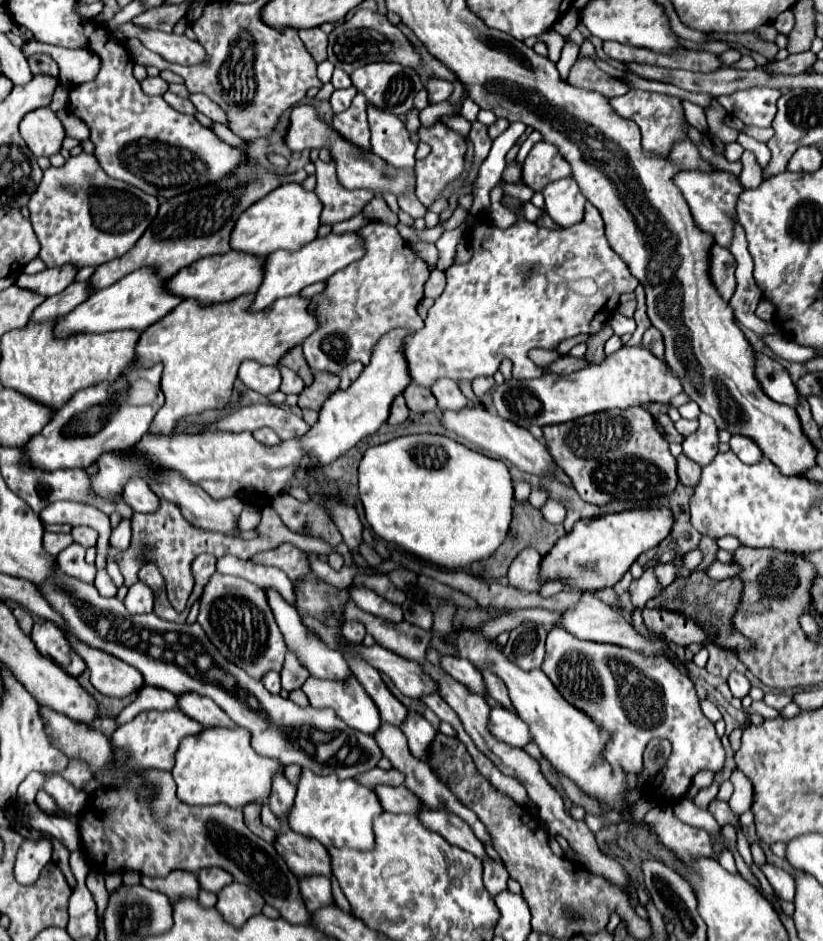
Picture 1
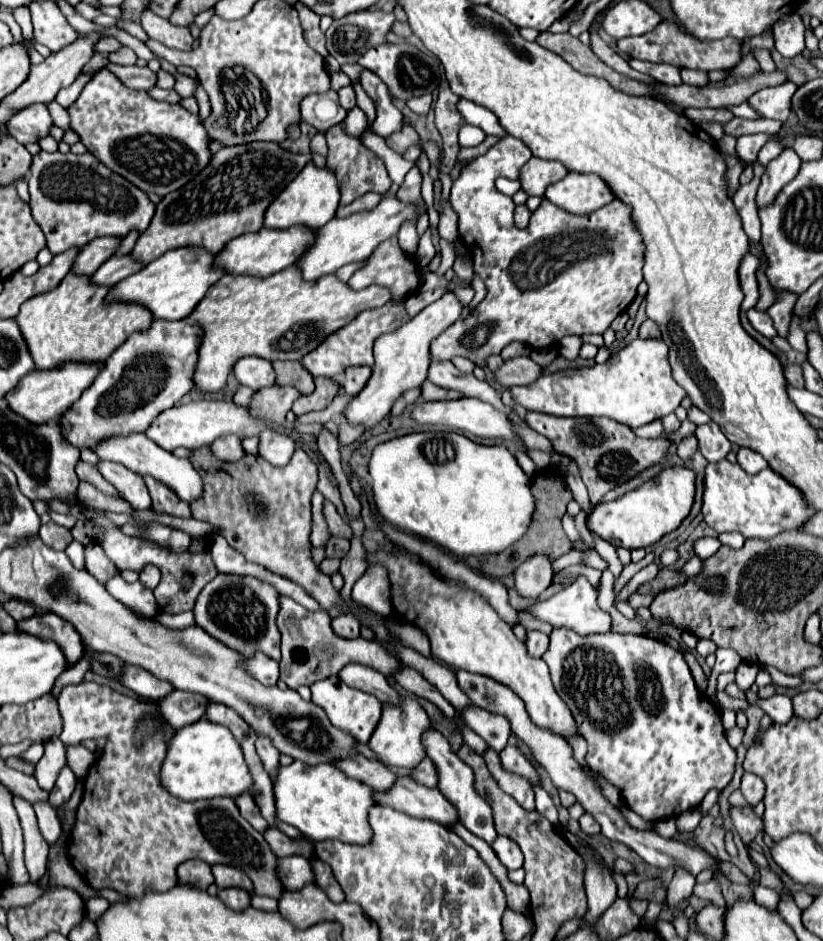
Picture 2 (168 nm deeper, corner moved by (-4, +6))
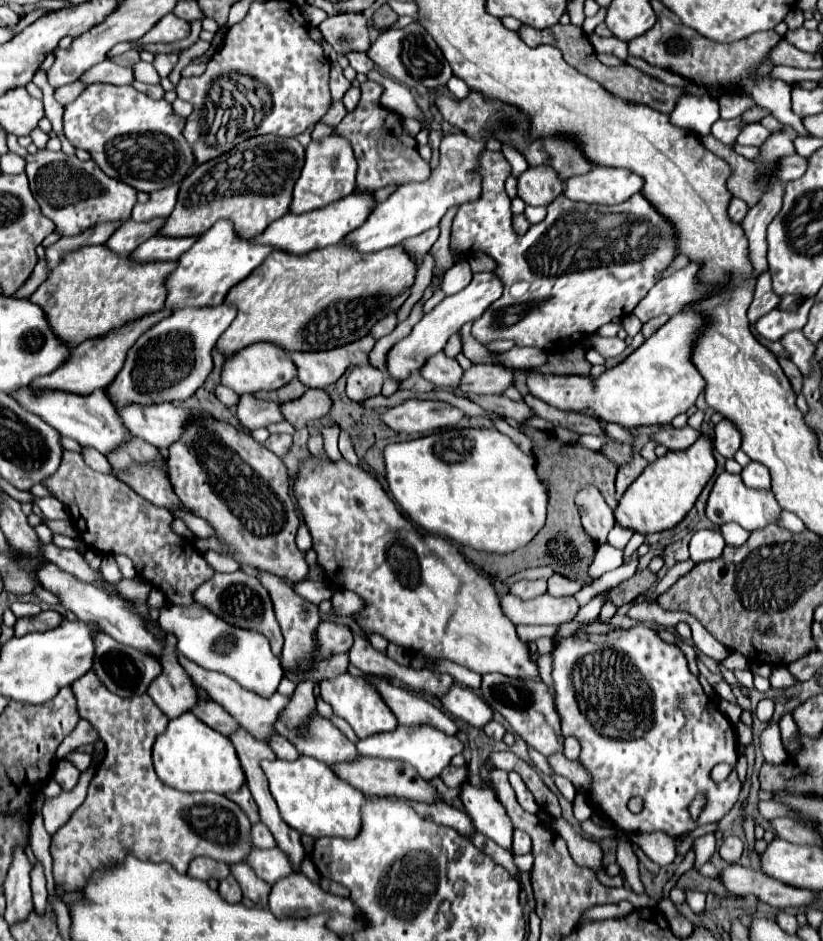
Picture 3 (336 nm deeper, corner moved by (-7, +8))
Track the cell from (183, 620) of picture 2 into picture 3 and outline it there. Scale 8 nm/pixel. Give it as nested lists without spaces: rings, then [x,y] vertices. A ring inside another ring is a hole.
[[[169,633],[166,635],[166,643],[163,661],[161,661],[163,675],[159,675],[151,683],[147,693],[169,719],[175,719],[197,705],[197,693],[189,675],[177,661],[177,639]]]

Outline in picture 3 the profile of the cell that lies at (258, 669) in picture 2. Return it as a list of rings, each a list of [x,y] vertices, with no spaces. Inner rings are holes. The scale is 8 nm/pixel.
[[[199,603],[165,605],[159,613],[157,625],[161,631],[175,635],[177,651],[199,667],[223,673],[237,681],[243,689],[249,689],[261,697],[271,697],[277,691],[277,685],[283,677],[283,669],[279,657],[271,653],[269,641],[267,637],[263,637],[263,633],[227,625],[227,621],[213,615],[207,607]]]

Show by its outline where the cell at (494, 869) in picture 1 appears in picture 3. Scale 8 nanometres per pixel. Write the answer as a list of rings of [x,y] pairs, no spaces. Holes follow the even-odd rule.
[[[515,831],[513,835],[513,855],[531,853],[531,839],[523,831]]]

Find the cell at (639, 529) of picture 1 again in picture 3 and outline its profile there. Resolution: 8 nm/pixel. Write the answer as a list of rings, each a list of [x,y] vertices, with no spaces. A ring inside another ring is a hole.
[[[699,435],[699,439],[689,449],[667,451],[667,455],[647,465],[645,471],[623,493],[619,507],[615,509],[615,521],[621,527],[639,531],[643,535],[673,529],[695,505],[699,493],[713,477],[715,465],[717,463],[713,457],[713,443],[705,435]]]

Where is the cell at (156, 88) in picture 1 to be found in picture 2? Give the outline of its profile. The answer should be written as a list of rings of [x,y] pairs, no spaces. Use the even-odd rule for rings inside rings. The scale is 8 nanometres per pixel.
[[[108,63],[106,67],[112,69],[112,73],[114,73],[116,77],[120,77],[122,83],[126,83],[126,85],[132,87],[132,89],[148,91],[148,89],[156,87],[156,73],[150,71],[148,67],[138,67],[138,65],[122,67],[122,65],[114,65],[114,63]]]

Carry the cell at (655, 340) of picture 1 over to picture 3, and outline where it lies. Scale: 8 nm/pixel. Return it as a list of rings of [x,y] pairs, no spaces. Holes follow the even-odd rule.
[[[663,315],[663,317],[655,317],[655,319],[651,319],[649,323],[645,323],[645,325],[643,325],[643,335],[645,335],[645,339],[649,339],[661,325],[665,325],[667,319],[669,319],[669,317]]]

